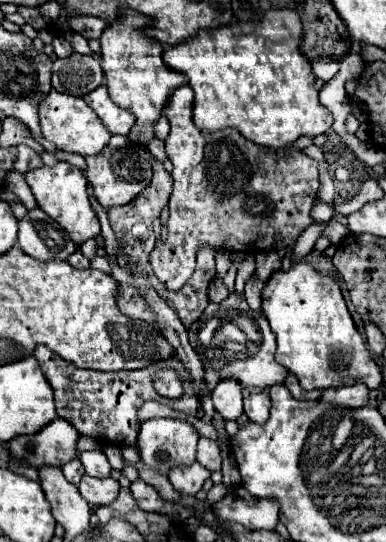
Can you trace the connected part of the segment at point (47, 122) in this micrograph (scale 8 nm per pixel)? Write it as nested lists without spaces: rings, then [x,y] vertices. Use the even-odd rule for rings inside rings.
[[[50,92],[46,100],[40,104],[40,128],[46,140],[54,142],[62,152],[72,152],[80,156],[94,156],[104,150],[104,144],[110,140],[110,132],[104,126],[104,122],[98,118],[98,114],[78,96],[62,94],[62,92]]]

